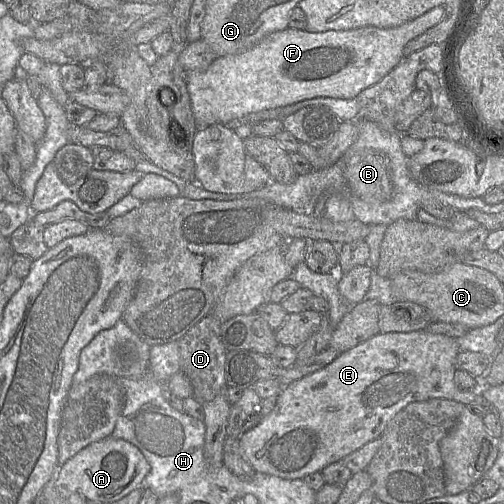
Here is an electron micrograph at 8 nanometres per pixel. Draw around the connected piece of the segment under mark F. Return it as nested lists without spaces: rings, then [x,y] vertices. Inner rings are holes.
[[[440,5],[415,19],[391,28],[364,26],[311,33],[288,27],[274,32],[245,51],[217,57],[203,72],[186,75],[186,87],[195,123],[198,129],[214,124],[235,125],[248,114],[289,106],[307,99],[355,98],[362,90],[379,82],[396,67],[403,59],[403,48],[406,43],[436,25],[443,15],[444,7]]]

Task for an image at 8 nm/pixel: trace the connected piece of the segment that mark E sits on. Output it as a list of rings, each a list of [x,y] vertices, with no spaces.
[[[426,330],[378,333],[340,353],[325,367],[283,387],[272,411],[239,438],[240,454],[256,472],[283,479],[302,479],[308,474],[321,472],[326,466],[380,437],[389,421],[412,402],[441,398],[491,410],[479,389],[463,390],[455,384],[459,352],[457,338]]]

